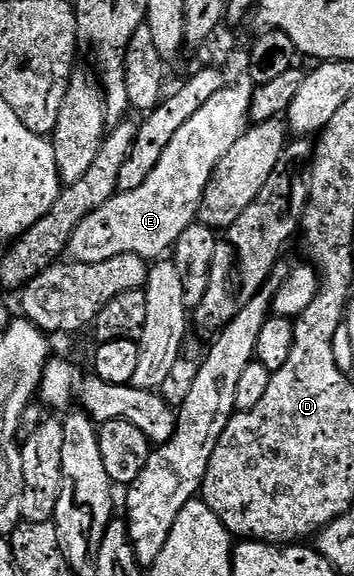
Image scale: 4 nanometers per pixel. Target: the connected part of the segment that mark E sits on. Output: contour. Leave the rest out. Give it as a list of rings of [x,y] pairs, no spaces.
[[[245,81],[238,85],[230,83],[215,91],[215,95],[175,131],[175,139],[171,139],[167,151],[163,151],[163,159],[159,159],[155,171],[147,175],[143,184],[118,192],[79,223],[69,241],[68,252],[82,260],[101,260],[124,253],[139,253],[149,259],[168,254],[165,252],[180,242],[183,231],[198,220],[197,212],[202,212],[218,163],[251,124],[255,89]]]

